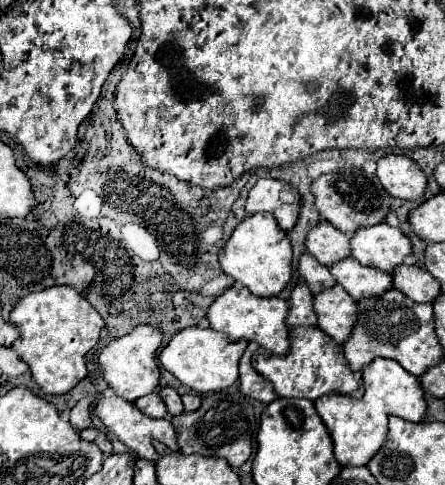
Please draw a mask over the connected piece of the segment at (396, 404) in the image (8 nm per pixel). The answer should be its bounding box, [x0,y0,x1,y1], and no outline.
[315,359,427,467]

